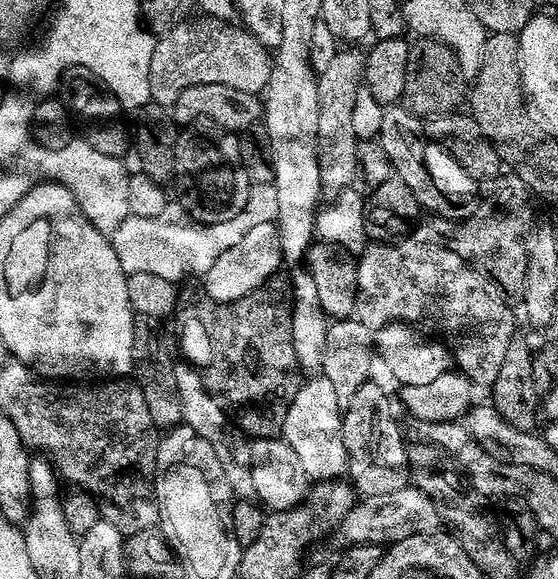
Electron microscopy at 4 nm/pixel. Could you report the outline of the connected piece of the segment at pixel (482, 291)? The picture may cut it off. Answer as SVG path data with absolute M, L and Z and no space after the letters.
M407 238L402 242L372 243L363 249L357 263L359 269L354 319L360 320L365 327L372 330L396 322L419 326L424 320L439 331L438 339L446 344L451 352L454 367L467 376L472 385L489 386L497 382L501 361L505 359L505 350L509 347L509 342L516 339L517 332L515 316L507 305L510 303L492 280L466 264L460 256L453 254L453 250L445 250L432 244L420 244L414 238Z

